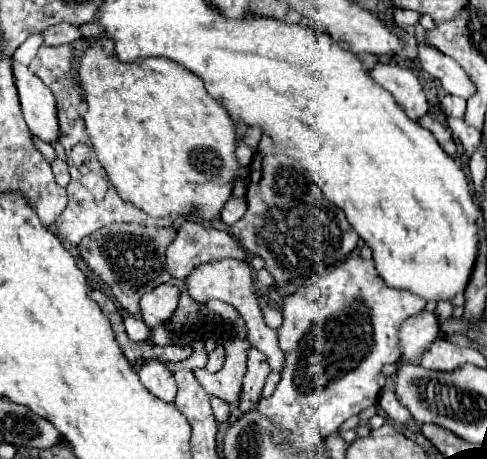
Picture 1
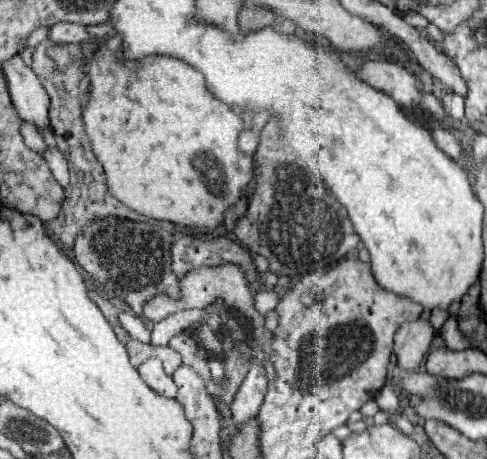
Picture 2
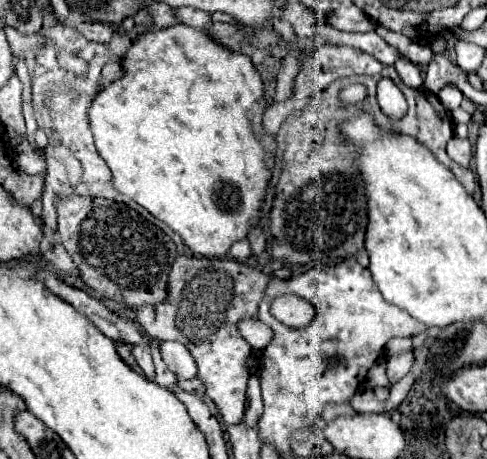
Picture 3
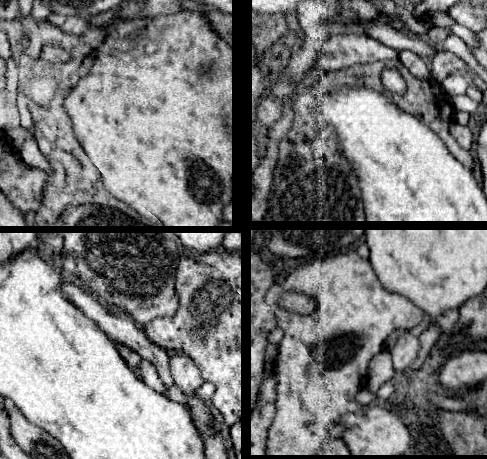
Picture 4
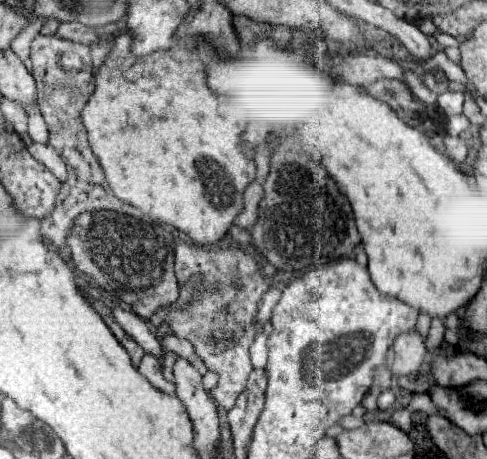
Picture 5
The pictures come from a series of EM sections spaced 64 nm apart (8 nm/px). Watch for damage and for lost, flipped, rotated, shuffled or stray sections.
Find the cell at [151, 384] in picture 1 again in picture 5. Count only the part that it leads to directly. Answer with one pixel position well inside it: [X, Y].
[150, 369]

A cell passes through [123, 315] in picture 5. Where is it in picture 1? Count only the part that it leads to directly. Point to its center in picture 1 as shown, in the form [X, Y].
[138, 331]

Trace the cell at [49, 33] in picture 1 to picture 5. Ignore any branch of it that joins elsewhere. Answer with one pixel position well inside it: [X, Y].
[78, 33]

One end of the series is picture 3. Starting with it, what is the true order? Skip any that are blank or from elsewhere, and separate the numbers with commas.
3, 4, 5, 2, 1

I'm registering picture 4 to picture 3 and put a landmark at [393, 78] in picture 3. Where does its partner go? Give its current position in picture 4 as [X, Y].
[396, 64]

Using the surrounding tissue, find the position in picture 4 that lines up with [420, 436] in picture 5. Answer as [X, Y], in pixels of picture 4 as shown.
[422, 427]

